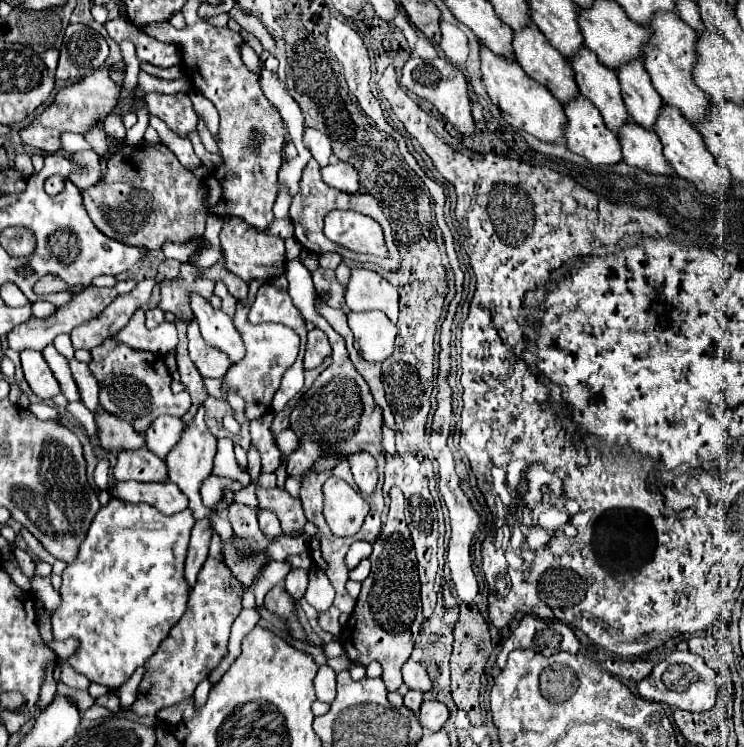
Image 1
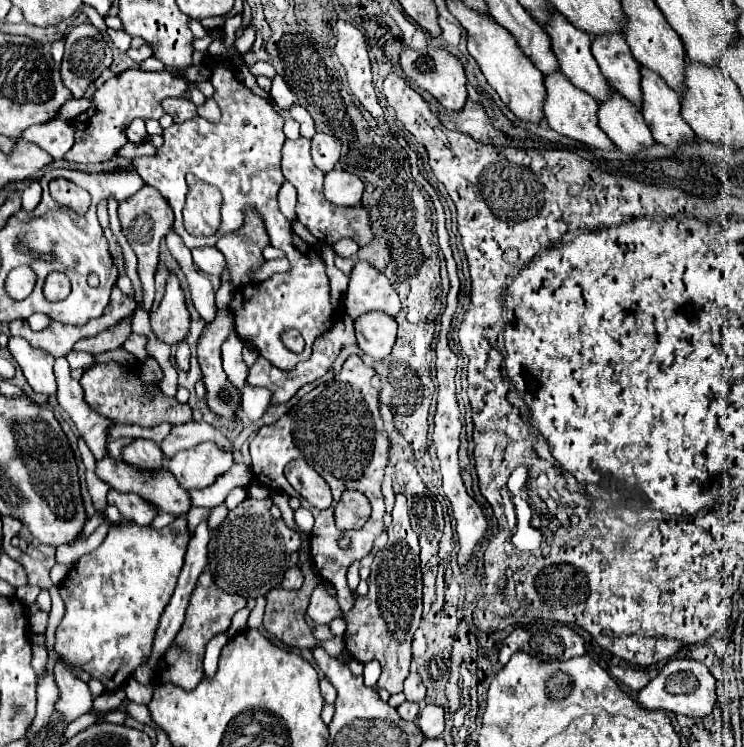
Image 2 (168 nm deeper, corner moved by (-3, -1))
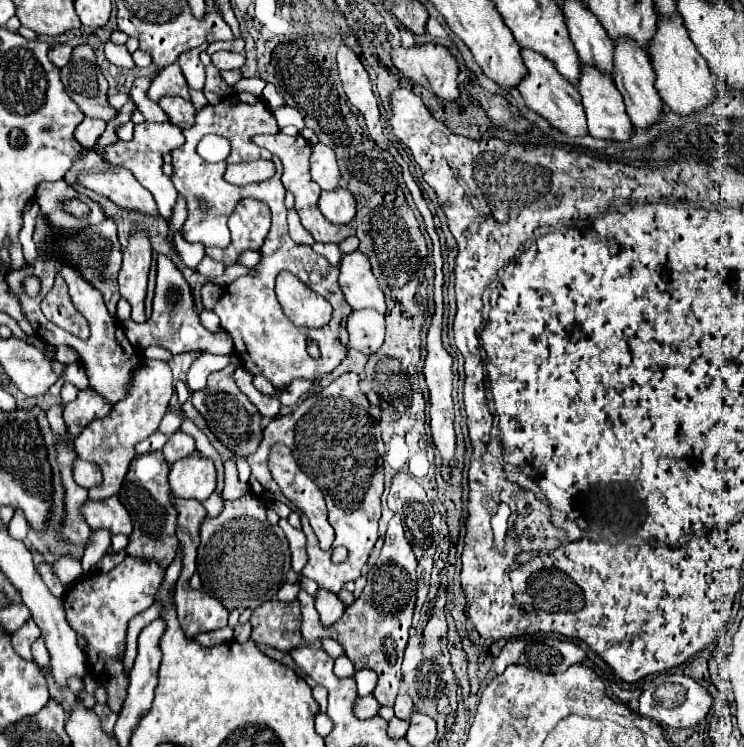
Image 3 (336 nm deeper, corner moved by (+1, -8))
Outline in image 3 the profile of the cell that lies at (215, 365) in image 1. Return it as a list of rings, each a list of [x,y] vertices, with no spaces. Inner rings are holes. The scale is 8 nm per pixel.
[[[225,367],[221,371],[215,371],[207,379],[207,387],[203,391],[195,391],[193,397],[193,407],[205,417],[209,429],[213,435],[237,457],[249,457],[259,449],[259,443],[263,439],[263,429],[267,421],[263,415],[257,411],[257,407],[247,399],[245,393],[239,391],[239,387],[233,381],[233,367]]]

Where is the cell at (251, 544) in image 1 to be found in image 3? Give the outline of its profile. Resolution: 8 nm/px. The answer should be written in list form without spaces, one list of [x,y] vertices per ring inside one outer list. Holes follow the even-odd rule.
[[[253,495],[241,497],[239,501],[227,501],[219,517],[203,521],[197,573],[201,575],[203,591],[221,601],[227,611],[255,609],[275,599],[289,569],[291,553],[287,537],[279,525],[267,521],[265,507]]]

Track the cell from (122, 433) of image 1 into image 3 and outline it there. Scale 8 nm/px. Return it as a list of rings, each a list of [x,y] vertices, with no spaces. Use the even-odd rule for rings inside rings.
[[[163,461],[159,467],[159,473],[151,481],[143,483],[135,475],[127,475],[127,481],[123,481],[123,489],[119,491],[119,499],[123,507],[129,511],[131,523],[133,523],[133,533],[129,535],[125,553],[129,557],[155,561],[163,569],[167,569],[177,555],[177,537],[175,537],[177,509],[171,503],[173,495],[167,483],[167,475],[169,475],[169,465]]]

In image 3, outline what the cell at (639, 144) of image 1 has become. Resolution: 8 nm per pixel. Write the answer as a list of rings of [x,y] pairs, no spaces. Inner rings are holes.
[[[581,65],[581,75],[577,81],[577,91],[581,95],[581,103],[587,115],[587,125],[589,133],[599,139],[617,139],[617,141],[627,141],[633,133],[633,125],[625,113],[625,105],[621,95],[615,89],[615,83],[611,81],[609,73],[603,73],[591,65]]]

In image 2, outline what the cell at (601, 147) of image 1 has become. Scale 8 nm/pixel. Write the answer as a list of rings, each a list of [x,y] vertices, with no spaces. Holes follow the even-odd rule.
[[[555,72],[555,74],[549,74],[545,76],[545,86],[547,86],[547,102],[543,106],[543,112],[545,112],[545,120],[549,122],[549,126],[567,136],[567,138],[573,138],[589,148],[599,148],[599,150],[615,150],[615,144],[609,140],[609,136],[597,126],[599,124],[599,118],[597,118],[597,110],[599,110],[599,104],[585,92],[585,90],[579,90],[577,86],[573,86],[561,72]]]

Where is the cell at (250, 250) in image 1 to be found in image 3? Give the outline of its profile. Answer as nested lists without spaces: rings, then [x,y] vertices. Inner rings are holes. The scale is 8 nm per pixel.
[[[241,199],[231,213],[231,245],[225,249],[207,247],[205,254],[215,257],[223,265],[233,265],[243,251],[259,251],[269,233],[269,225],[271,211],[265,203],[257,199]]]

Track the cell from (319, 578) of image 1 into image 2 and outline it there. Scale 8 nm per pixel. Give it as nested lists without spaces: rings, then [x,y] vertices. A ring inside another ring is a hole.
[[[403,494],[395,496],[395,508],[391,512],[393,522],[389,524],[389,540],[383,550],[375,554],[371,564],[371,576],[367,580],[369,594],[359,596],[355,602],[355,610],[351,614],[343,614],[335,598],[329,594],[323,584],[318,584],[311,594],[311,604],[307,608],[307,616],[317,624],[328,625],[335,618],[345,618],[345,648],[347,652],[359,660],[379,660],[383,674],[377,682],[377,688],[385,688],[391,694],[403,690],[403,680],[409,674],[411,662],[411,642],[413,634],[421,622],[423,610],[423,582],[421,582],[421,566],[419,566],[419,544],[417,534],[411,530],[407,498]],[[387,620],[389,622],[387,622]]]

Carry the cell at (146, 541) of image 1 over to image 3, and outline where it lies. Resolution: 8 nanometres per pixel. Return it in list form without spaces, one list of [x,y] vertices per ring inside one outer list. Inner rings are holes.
[[[127,557],[107,575],[93,575],[87,579],[79,579],[73,587],[67,587],[63,603],[67,609],[67,619],[77,635],[87,639],[87,663],[89,671],[99,679],[105,681],[103,675],[105,659],[115,659],[125,653],[125,635],[127,623],[131,617],[143,613],[153,605],[155,589],[159,589],[163,581],[165,569],[159,569],[151,561],[137,561],[135,557]]]

